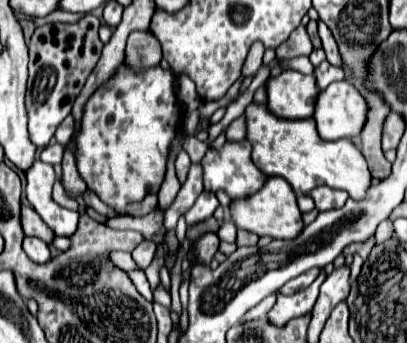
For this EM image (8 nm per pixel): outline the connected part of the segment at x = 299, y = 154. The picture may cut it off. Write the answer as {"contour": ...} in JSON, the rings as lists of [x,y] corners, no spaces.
{"contour":[[[251,102],[245,108],[247,114],[247,140],[253,144],[253,162],[269,176],[285,178],[295,192],[309,194],[317,186],[329,186],[345,190],[349,198],[363,200],[371,186],[371,172],[361,150],[347,138],[327,142],[319,138],[315,120],[283,120],[265,110],[265,106]]]}

